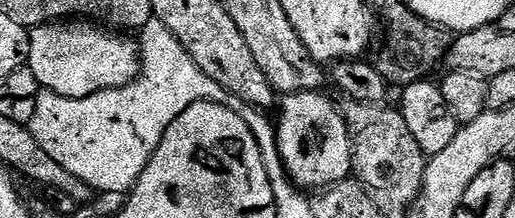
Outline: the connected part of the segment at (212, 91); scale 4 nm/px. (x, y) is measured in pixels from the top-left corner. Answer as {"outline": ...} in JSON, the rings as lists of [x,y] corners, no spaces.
{"outline":[[[155,16],[139,32],[139,49],[141,72],[134,82],[128,82],[127,85],[114,90],[95,92],[86,98],[68,98],[50,90],[42,90],[41,95],[37,97],[35,116],[31,123],[35,140],[39,140],[43,152],[47,152],[51,160],[63,164],[67,172],[79,176],[79,180],[96,188],[98,193],[124,195],[132,190],[143,168],[147,168],[155,148],[159,148],[167,128],[171,128],[171,124],[175,124],[175,120],[183,116],[183,112],[187,112],[191,102],[225,104],[231,98],[226,89],[215,84],[215,80],[211,80],[211,76],[207,76],[207,72],[203,72],[199,64],[191,60],[191,56],[183,48],[183,44],[179,44],[171,28],[167,28],[167,24],[163,24]]]}

